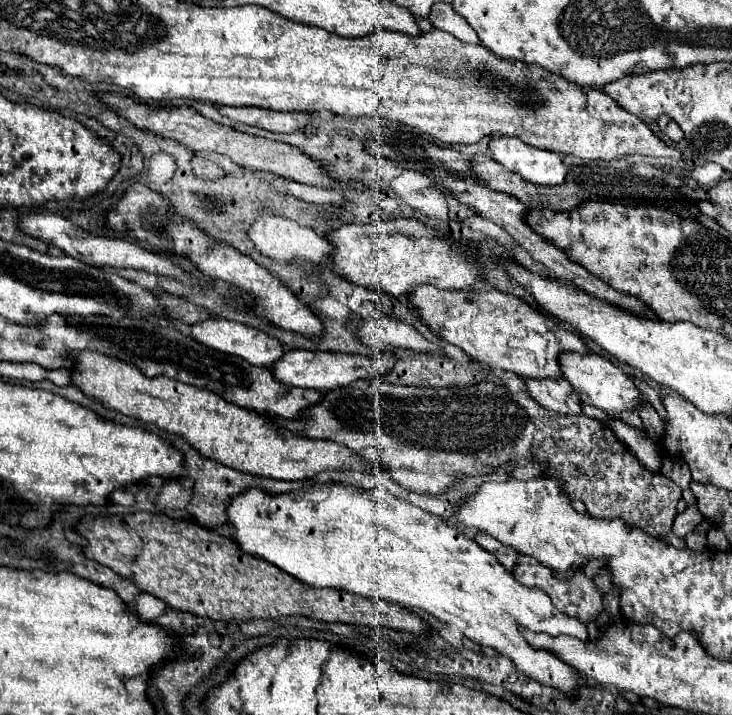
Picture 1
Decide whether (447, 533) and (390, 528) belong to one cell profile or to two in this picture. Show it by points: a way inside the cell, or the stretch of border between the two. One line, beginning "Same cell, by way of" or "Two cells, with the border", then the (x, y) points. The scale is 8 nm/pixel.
Same cell, by way of (434, 538)

